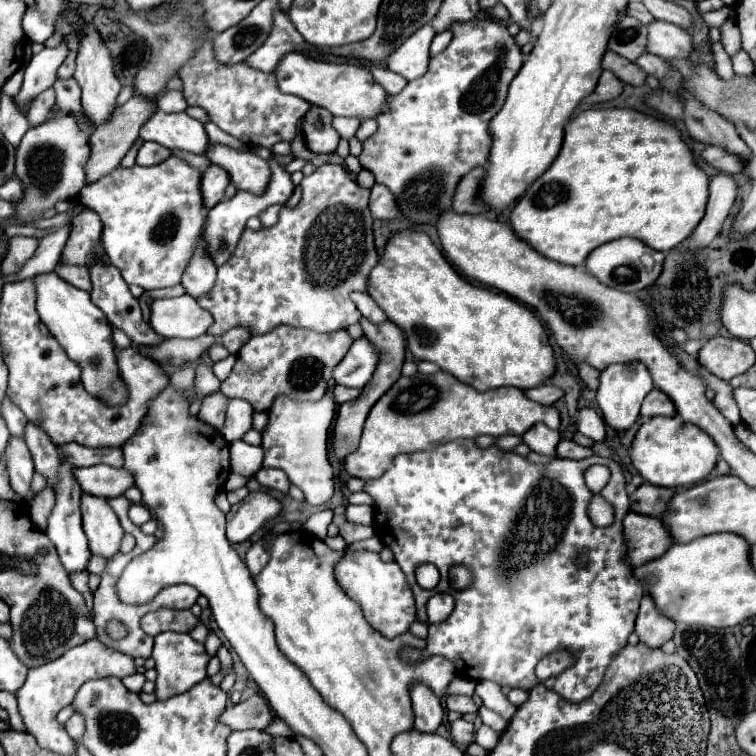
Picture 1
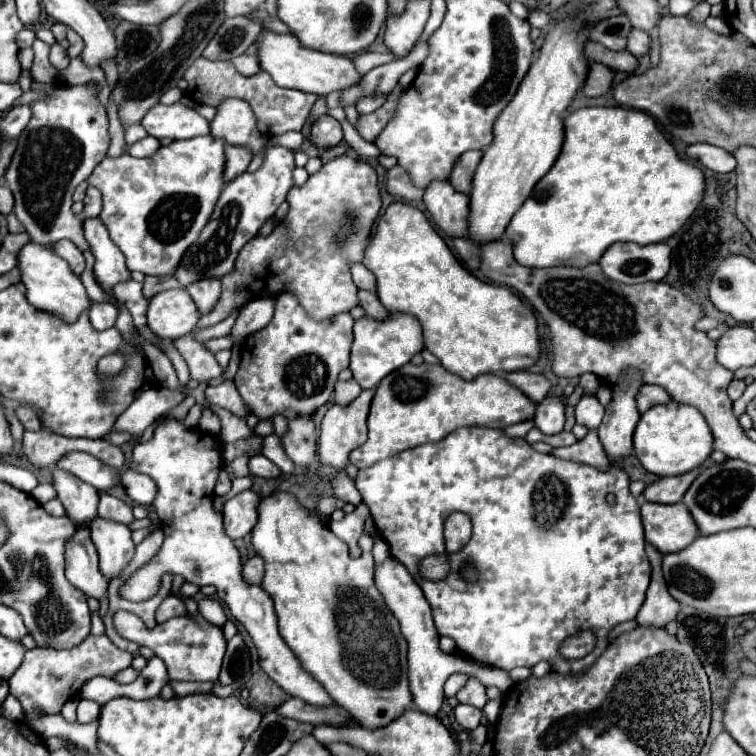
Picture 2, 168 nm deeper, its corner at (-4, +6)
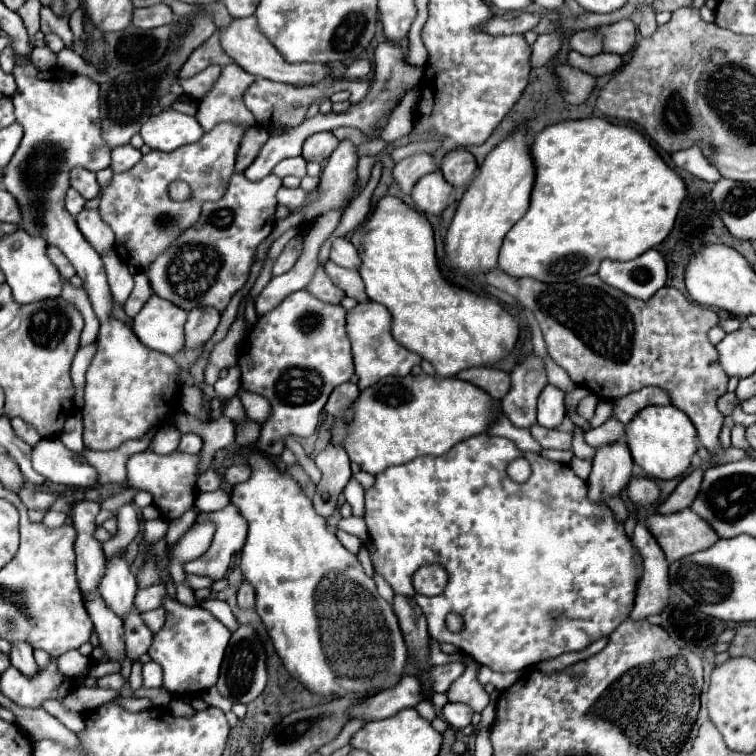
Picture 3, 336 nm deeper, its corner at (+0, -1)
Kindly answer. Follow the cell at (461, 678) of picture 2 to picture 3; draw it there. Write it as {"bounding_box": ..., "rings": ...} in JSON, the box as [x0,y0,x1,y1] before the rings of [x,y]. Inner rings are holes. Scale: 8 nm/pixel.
{"bounding_box":[430,663,464,693],"rings":[[[448,663],[442,667],[434,667],[430,677],[434,681],[434,691],[438,693],[446,693],[450,689],[450,685],[464,673],[464,665],[460,663]]]}

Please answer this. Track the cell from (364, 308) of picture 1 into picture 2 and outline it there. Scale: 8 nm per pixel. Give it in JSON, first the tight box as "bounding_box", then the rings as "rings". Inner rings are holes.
{"bounding_box":[350,262,376,290],"rings":[[[354,262],[354,264],[350,266],[350,270],[352,270],[354,284],[356,284],[358,288],[366,288],[366,290],[374,290],[374,288],[376,288],[376,282],[374,282],[374,278],[372,278],[372,272],[370,272],[366,266],[362,266],[362,262]]]}

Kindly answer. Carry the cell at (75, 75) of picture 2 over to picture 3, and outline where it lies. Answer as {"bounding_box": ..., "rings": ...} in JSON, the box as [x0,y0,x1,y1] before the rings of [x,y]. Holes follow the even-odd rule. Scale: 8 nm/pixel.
{"bounding_box":[110,143,142,173],"rings":[[[128,143],[128,145],[120,145],[120,147],[112,149],[112,163],[110,165],[112,165],[114,173],[122,173],[122,171],[134,167],[140,159],[142,159],[142,153]]]}

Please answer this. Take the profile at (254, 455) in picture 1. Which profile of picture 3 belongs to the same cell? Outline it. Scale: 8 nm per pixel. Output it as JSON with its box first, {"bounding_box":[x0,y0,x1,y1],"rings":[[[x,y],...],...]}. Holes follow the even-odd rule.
{"bounding_box":[196,489,230,513],"rings":[[[218,489],[212,493],[198,493],[196,497],[196,507],[200,513],[212,513],[230,503],[230,491],[228,489]]]}

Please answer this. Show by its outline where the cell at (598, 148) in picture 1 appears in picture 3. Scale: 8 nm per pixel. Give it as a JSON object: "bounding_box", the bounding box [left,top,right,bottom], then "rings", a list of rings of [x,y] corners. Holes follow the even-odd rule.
{"bounding_box":[498,117,684,283],"rings":[[[604,117],[562,121],[536,135],[532,147],[536,183],[528,213],[510,229],[500,249],[498,267],[512,277],[534,277],[542,283],[576,281],[598,271],[604,259],[636,259],[662,243],[678,217],[684,201],[684,181],[672,171],[644,133]]]}

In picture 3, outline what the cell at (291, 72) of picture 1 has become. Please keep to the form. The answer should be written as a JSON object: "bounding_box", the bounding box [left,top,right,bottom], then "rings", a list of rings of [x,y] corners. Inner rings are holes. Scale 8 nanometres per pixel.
{"bounding_box":[220,17,332,85],"rings":[[[254,17],[248,19],[236,19],[230,27],[220,29],[220,41],[224,51],[250,75],[256,77],[264,77],[276,83],[286,83],[286,85],[316,85],[320,81],[324,81],[326,77],[332,75],[332,67],[324,65],[324,63],[288,63],[280,51],[264,37],[264,33],[260,33],[260,27],[256,25]]]}

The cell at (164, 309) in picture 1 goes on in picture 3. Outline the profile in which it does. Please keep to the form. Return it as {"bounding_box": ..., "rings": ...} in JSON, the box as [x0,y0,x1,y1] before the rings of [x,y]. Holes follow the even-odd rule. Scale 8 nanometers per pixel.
{"bounding_box":[132,295,188,355],"rings":[[[154,295],[134,317],[132,329],[146,347],[162,351],[166,355],[176,355],[184,349],[186,319],[188,311]]]}

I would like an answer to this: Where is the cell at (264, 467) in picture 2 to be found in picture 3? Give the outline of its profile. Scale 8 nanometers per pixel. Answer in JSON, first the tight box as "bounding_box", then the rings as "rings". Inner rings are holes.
{"bounding_box":[224,463,250,483],"rings":[[[236,463],[236,465],[228,465],[226,469],[224,469],[224,479],[228,481],[228,483],[242,483],[242,481],[246,481],[250,477],[250,467],[248,465],[244,465],[244,463]]]}

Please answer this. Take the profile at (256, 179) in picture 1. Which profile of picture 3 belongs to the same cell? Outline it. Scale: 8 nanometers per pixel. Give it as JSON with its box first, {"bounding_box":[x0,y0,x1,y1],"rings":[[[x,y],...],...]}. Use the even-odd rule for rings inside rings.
{"bounding_box":[198,63,256,131],"rings":[[[230,63],[222,67],[222,73],[200,105],[198,105],[198,123],[204,131],[212,131],[220,123],[234,123],[254,127],[256,121],[252,113],[242,103],[242,93],[252,85],[254,77],[244,69]]]}

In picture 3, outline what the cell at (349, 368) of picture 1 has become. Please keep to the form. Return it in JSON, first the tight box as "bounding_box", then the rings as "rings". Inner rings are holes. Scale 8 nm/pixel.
{"bounding_box":[346,301,422,389],"rings":[[[368,301],[368,303],[358,303],[348,315],[346,315],[346,331],[352,343],[352,357],[356,365],[356,375],[358,375],[358,387],[366,389],[368,385],[374,385],[382,377],[388,375],[408,375],[414,365],[420,365],[422,357],[418,353],[412,353],[404,349],[400,343],[394,341],[392,337],[392,315],[384,305]]]}

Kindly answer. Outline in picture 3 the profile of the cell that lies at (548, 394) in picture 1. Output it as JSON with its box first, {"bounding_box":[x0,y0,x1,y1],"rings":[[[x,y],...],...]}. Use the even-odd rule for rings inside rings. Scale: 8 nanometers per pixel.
{"bounding_box":[458,367,510,401],"rings":[[[496,367],[466,369],[458,377],[478,385],[486,393],[490,393],[496,401],[500,401],[508,393],[508,389],[510,389],[510,375],[506,371],[502,371],[502,369],[496,369]]]}

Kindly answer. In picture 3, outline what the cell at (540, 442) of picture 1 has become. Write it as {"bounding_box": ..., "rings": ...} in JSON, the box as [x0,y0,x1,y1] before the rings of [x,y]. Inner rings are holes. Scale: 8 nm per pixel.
{"bounding_box":[538,385,564,429],"rings":[[[546,385],[538,397],[538,423],[546,429],[556,429],[564,415],[564,393],[554,385]]]}

